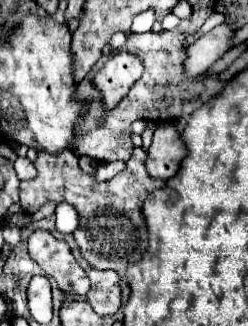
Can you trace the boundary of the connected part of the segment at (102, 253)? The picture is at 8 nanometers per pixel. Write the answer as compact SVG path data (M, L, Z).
M134 147L134 153L132 153L132 157L126 163L126 169L122 173L118 173L110 181L102 181L102 183L96 181L94 173L88 175L80 169L78 157L70 149L64 149L62 153L54 153L54 155L38 153L38 159L34 161L34 165L38 169L38 175L30 181L20 183L20 203L28 215L36 213L38 207L42 207L50 201L52 203L70 203L78 211L78 221L80 221L78 229L74 231L74 241L78 243L82 257L94 269L108 269L108 259L126 259L128 267L130 267L132 263L136 263L142 257L142 253L148 247L148 227L144 223L142 203L148 197L148 193L152 193L154 189L164 185L164 181L158 181L146 173L146 151L142 147Z

